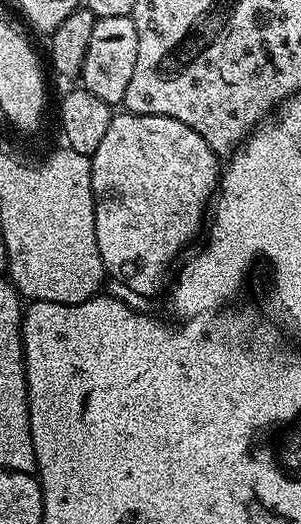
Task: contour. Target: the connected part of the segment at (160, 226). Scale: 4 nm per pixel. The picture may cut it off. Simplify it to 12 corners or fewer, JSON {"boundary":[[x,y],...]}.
{"boundary":[[112,115],[89,158],[103,267],[166,289],[220,157],[185,122]]}

